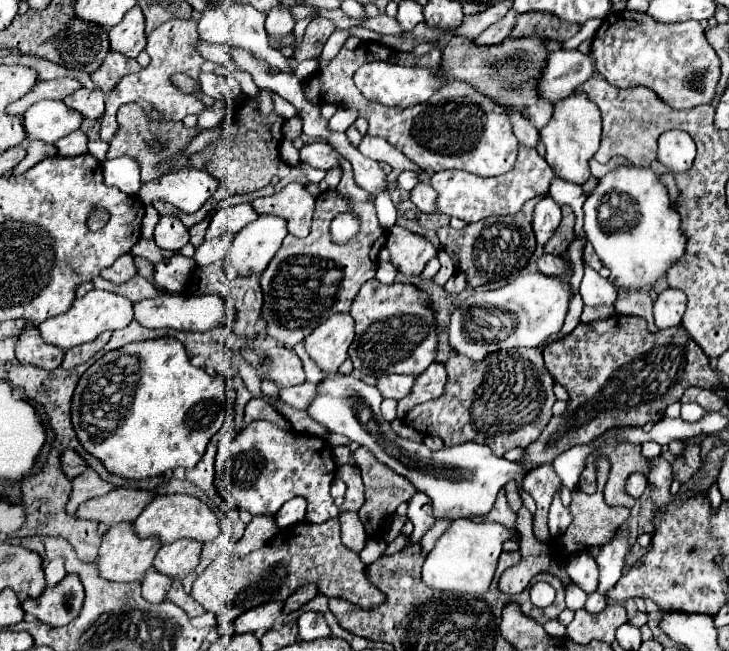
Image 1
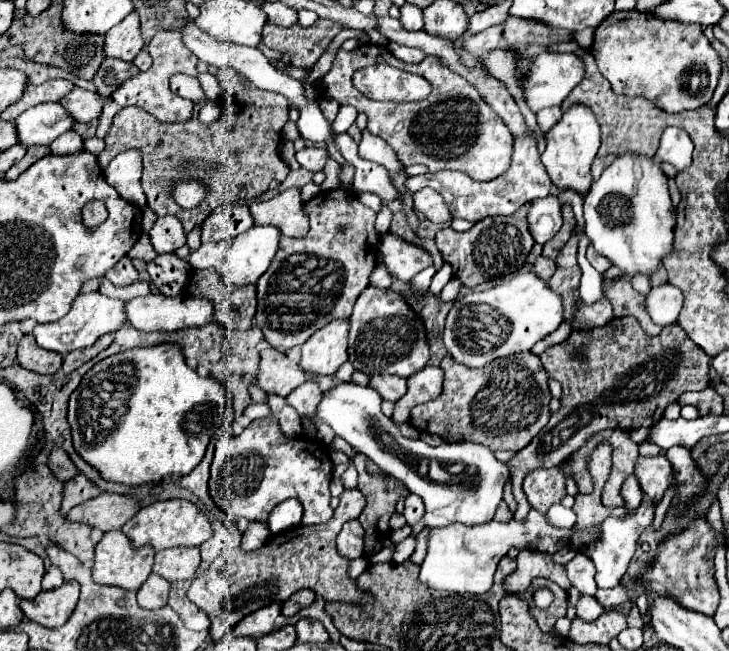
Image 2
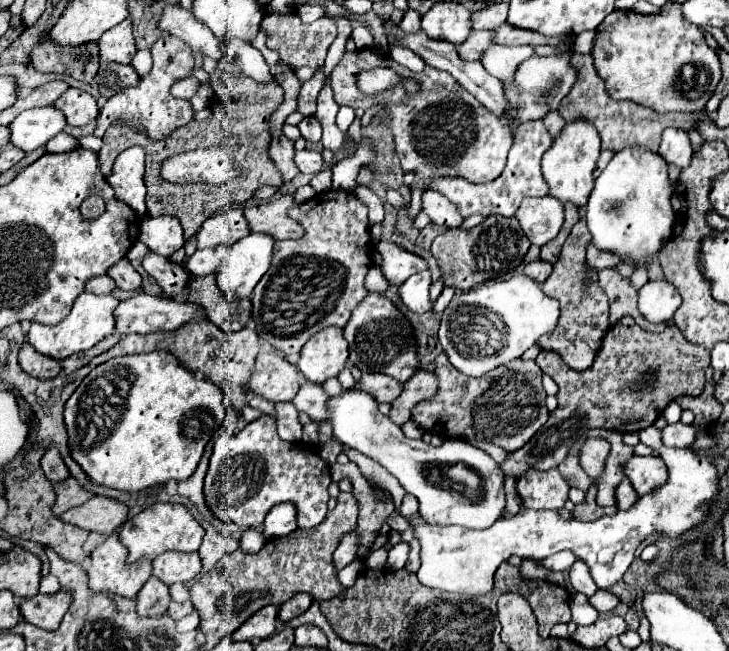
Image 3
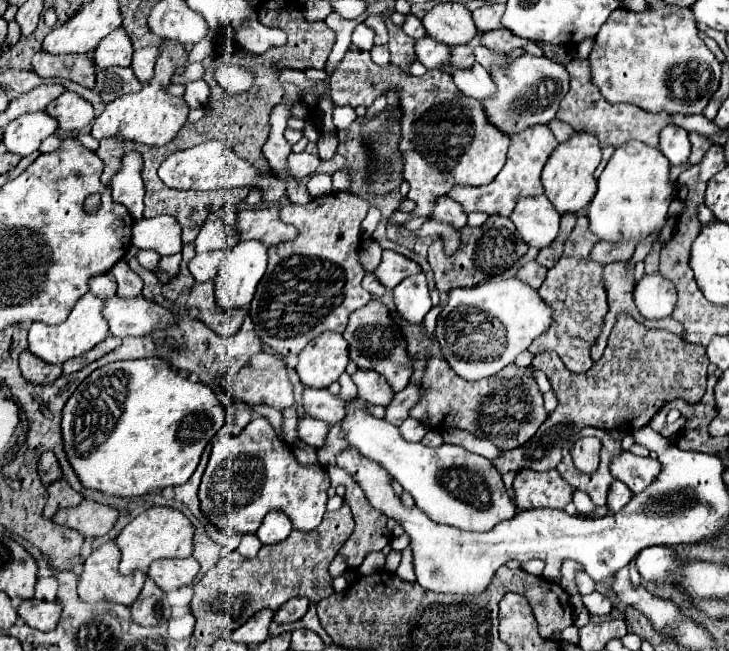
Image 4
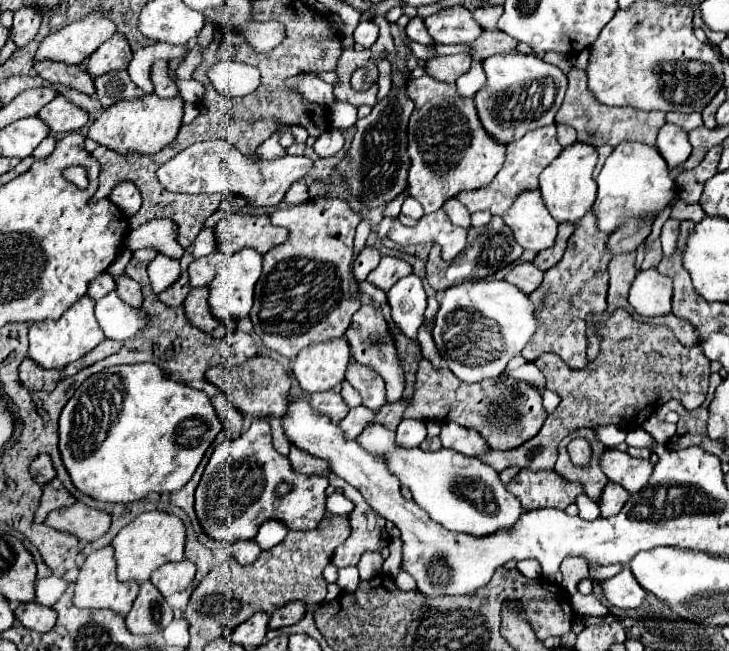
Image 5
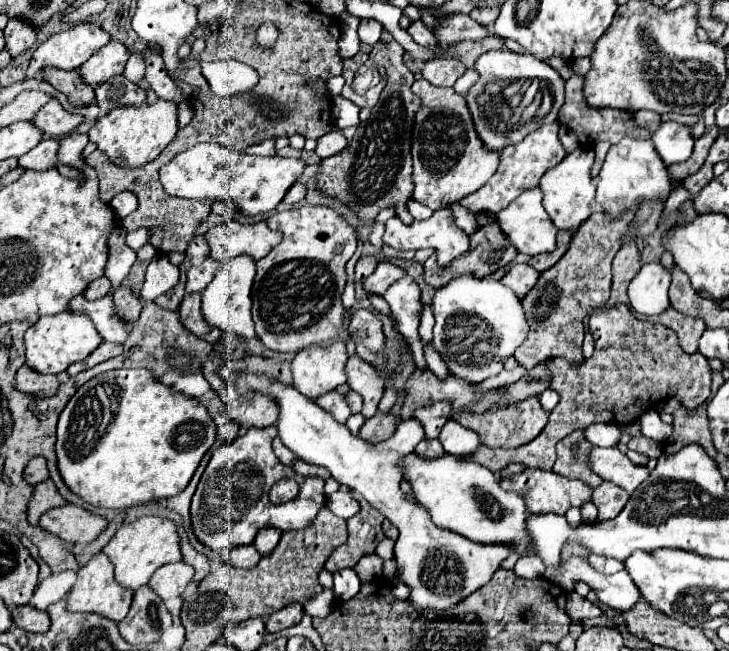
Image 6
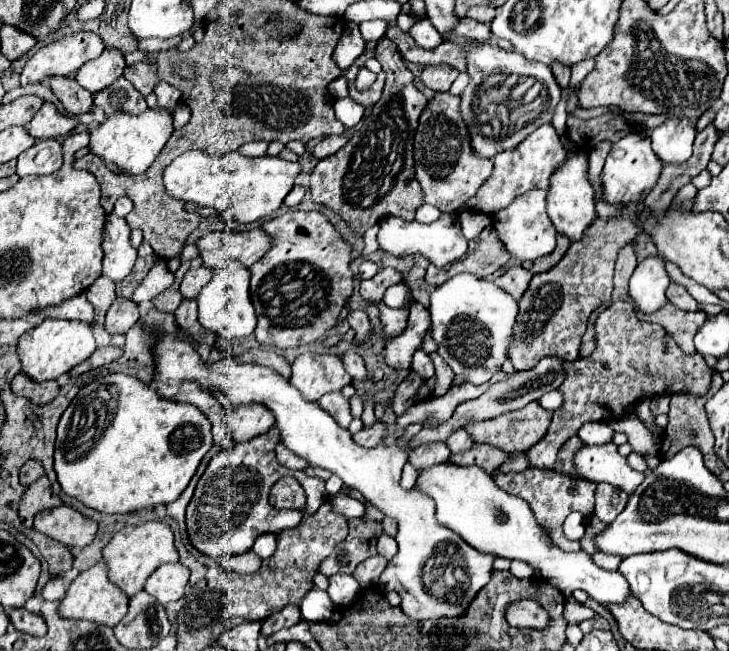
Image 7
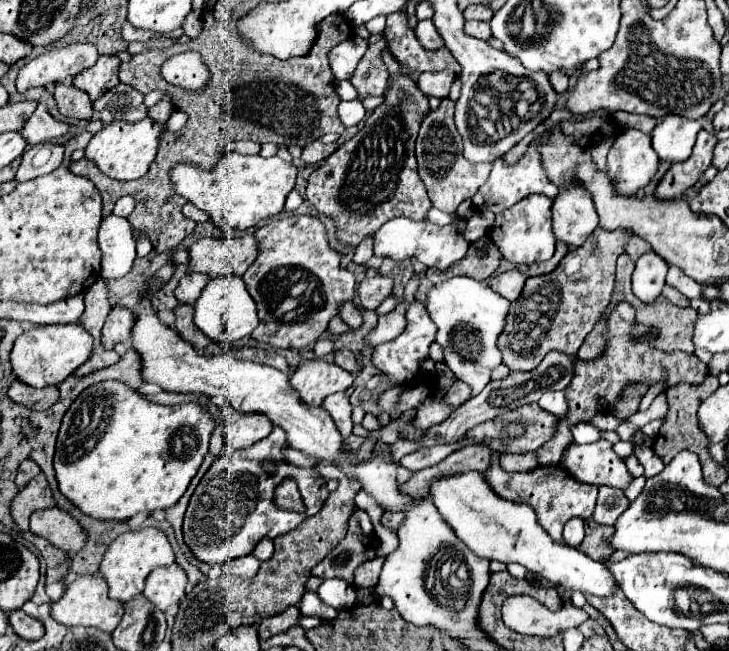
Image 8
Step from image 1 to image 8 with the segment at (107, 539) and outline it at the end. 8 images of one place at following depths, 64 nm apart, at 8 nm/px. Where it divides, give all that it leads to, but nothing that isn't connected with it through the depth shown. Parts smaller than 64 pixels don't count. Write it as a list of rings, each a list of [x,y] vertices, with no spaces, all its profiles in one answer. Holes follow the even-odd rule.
[[[98,572],[96,574],[84,574],[84,576],[78,576],[66,588],[64,596],[58,602],[54,602],[52,616],[56,622],[62,622],[66,626],[96,626],[100,630],[112,632],[118,626],[120,618],[124,616],[124,602],[108,596],[108,586]]]

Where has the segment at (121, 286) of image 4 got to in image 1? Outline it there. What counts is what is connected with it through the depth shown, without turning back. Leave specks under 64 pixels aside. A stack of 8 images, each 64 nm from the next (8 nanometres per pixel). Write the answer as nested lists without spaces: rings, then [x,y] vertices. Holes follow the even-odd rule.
[[[124,254],[122,258],[118,258],[118,262],[114,262],[112,266],[108,266],[106,270],[102,270],[100,276],[106,278],[106,280],[110,280],[112,284],[124,284],[124,282],[128,282],[132,276],[136,276],[134,256],[132,254]]]

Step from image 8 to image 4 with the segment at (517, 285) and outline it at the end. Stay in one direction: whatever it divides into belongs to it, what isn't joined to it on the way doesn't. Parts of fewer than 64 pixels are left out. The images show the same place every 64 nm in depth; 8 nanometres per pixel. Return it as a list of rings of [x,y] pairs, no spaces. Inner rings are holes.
[[[534,260],[534,262],[524,264],[524,266],[518,270],[516,276],[518,276],[522,282],[526,282],[526,284],[530,284],[530,286],[534,286],[534,288],[540,288],[540,284],[542,284],[544,278],[546,278],[546,272],[548,272],[548,268],[546,268],[546,266],[540,266],[540,264]]]

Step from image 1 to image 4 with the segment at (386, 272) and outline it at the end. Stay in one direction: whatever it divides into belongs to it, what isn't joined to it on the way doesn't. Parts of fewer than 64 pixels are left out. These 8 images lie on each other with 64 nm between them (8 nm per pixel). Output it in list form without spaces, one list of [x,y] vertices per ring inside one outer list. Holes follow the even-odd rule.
[[[368,272],[368,274],[364,276],[364,280],[362,280],[362,282],[364,282],[362,286],[364,286],[372,296],[382,296],[382,294],[384,294],[384,290],[386,290],[386,288],[384,288],[384,284],[376,278],[376,274],[374,274],[374,272]]]

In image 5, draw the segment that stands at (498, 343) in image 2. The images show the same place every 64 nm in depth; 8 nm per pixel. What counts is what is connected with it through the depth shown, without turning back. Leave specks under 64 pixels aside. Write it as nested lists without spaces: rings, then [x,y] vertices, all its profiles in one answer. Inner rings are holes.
[[[525,250],[512,265],[500,268],[482,282],[464,282],[462,286],[452,286],[444,292],[432,336],[440,356],[460,380],[482,382],[486,378],[500,376],[506,364],[522,352],[522,348],[540,328],[530,296],[505,280],[516,264],[532,262],[536,255],[534,251]]]

